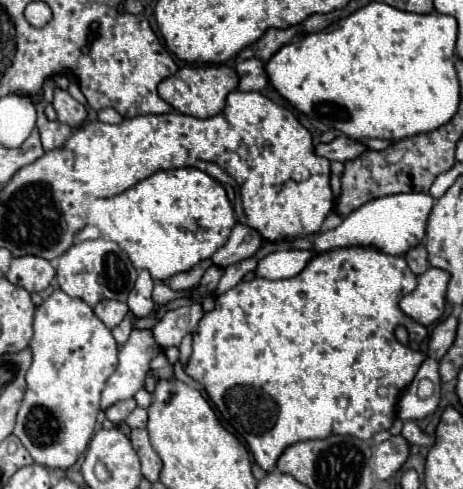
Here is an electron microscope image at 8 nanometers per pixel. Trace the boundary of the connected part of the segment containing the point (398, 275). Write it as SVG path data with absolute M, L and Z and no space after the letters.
M349 246L349 248L335 248L335 250L329 250L329 252L315 254L311 258L311 262L293 278L285 278L285 280L253 278L251 282L239 282L235 288L221 294L217 298L217 306L209 314L205 314L201 318L197 334L193 336L193 354L189 358L189 364L185 366L185 372L191 378L195 378L199 384L205 386L209 398L215 402L215 406L219 410L221 422L231 432L235 432L239 438L243 438L247 442L247 446L251 448L251 452L255 456L255 462L267 472L271 472L275 468L277 458L281 456L281 452L287 446L291 446L295 442L301 442L301 440L327 438L331 434L355 436L355 438L361 438L361 440L369 440L373 434L391 428L391 424L395 420L397 398L399 398L401 390L405 386L409 386L409 382L413 380L413 376L419 370L421 362L425 360L423 352L415 352L409 346L403 346L395 338L395 328L397 326L405 326L413 340L423 340L427 336L427 328L423 324L417 324L415 320L411 320L399 308L399 300L405 294L409 294L415 286L417 286L417 278L409 270L403 256L385 254L385 252L381 252L381 250L373 248L373 246Z

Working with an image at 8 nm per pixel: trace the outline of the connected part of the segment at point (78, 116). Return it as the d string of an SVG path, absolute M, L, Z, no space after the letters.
M55 88L53 106L55 106L55 110L57 110L59 122L63 122L63 124L67 124L67 126L71 126L71 128L79 128L81 122L87 118L85 106L79 104L77 100L73 100L67 90Z

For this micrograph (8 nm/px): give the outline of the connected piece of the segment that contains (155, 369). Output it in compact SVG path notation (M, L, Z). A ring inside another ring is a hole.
M159 354L157 358L153 358L151 370L149 370L147 380L145 380L145 388L147 388L149 392L153 392L157 380L161 380L161 378L173 378L173 366L167 362L165 354Z

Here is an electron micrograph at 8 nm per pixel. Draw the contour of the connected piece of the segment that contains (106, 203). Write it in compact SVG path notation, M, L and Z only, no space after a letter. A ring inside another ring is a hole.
M177 168L177 170L161 170L151 174L149 178L141 180L139 184L131 186L129 190L111 196L111 198L91 198L83 204L85 226L97 226L101 236L99 240L113 240L125 250L137 270L149 270L153 280L169 280L171 276L179 272L187 272L195 264L199 264L205 258L211 258L217 248L221 248L235 222L233 208L227 200L225 188L213 180L209 174L197 170L197 168Z

